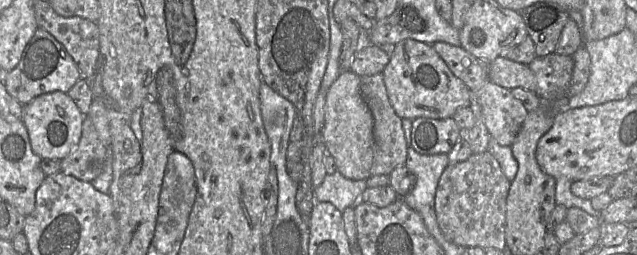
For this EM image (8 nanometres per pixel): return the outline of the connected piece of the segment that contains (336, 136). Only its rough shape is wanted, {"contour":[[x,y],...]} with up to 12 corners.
{"contour":[[342,72],[324,107],[322,142],[338,172],[367,180],[374,121],[361,78]]}

